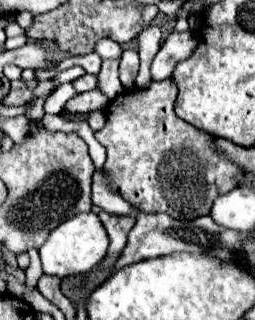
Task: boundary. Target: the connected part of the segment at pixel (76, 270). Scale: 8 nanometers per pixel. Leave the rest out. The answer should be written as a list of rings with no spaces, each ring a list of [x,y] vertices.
[[[94,212],[88,214],[76,214],[68,218],[66,222],[58,224],[54,232],[50,232],[48,240],[40,246],[40,258],[42,258],[42,270],[50,276],[82,276],[92,272],[106,256],[108,250],[108,234],[100,222],[100,218]]]

